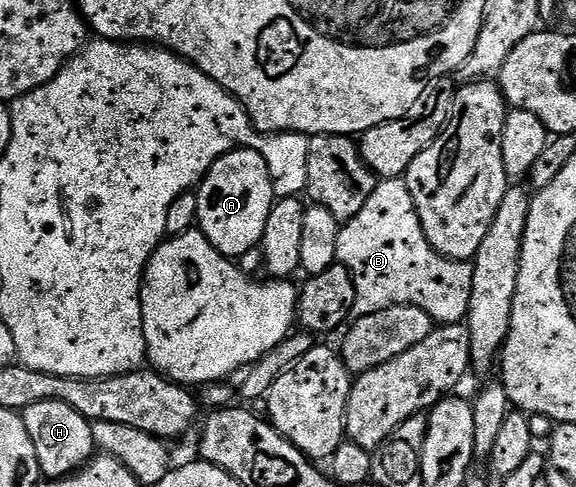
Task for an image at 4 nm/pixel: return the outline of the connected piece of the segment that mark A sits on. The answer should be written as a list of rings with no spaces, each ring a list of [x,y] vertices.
[[[238,147],[236,151],[219,157],[201,180],[195,194],[199,201],[197,227],[220,255],[237,261],[240,255],[260,244],[275,196],[267,161],[263,161],[259,153]]]

